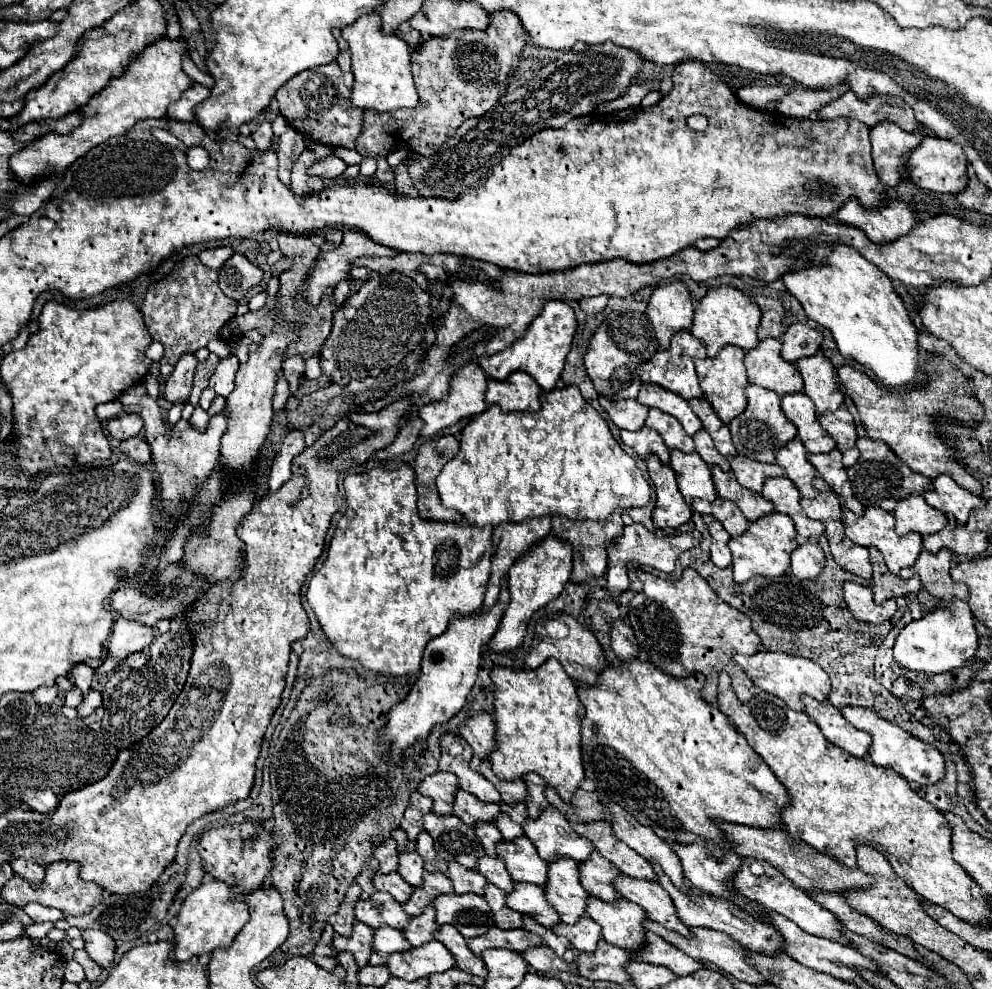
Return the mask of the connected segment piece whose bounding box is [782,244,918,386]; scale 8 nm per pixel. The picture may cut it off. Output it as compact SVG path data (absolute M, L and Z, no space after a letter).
M836 244L836 246L832 246L830 254L826 258L822 258L820 264L806 266L800 270L790 270L782 276L782 282L784 282L786 290L802 304L808 318L816 320L818 324L822 324L824 328L828 328L832 332L832 336L838 344L838 350L844 358L852 358L858 364L870 368L884 386L902 386L916 378L918 330L916 330L914 322L910 320L908 308L894 292L890 278L882 270L874 268L874 264L866 262L854 248Z

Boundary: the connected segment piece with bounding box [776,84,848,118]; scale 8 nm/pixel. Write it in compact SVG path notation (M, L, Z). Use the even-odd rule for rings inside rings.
M840 84L832 90L804 90L794 88L788 96L776 102L778 112L792 118L808 118L812 112L818 112L822 106L826 106L830 100L836 100L846 92L846 84Z

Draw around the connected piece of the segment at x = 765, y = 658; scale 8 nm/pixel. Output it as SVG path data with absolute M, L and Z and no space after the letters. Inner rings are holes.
M760 650L752 656L742 656L742 654L734 654L732 660L736 664L740 664L744 668L744 672L748 674L748 678L762 690L782 698L788 708L802 712L804 704L800 700L802 694L808 694L816 700L826 700L830 694L830 680L828 674L812 660L808 658L800 658L800 656L788 656L788 654L776 654L776 652L768 652L768 650Z

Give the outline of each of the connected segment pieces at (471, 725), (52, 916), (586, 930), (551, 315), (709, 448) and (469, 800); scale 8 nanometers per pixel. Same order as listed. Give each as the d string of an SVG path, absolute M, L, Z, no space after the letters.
M478 712L472 718L468 718L464 722L464 726L460 728L460 736L472 746L472 752L484 760L488 758L490 750L494 748L494 720L492 714L488 712Z
M36 902L26 904L24 912L26 912L34 922L56 922L56 920L64 918L64 914L62 914L60 910L54 910L54 908L48 908L48 906L42 906L42 904L36 904Z
M582 916L576 924L558 922L550 930L558 936L566 936L570 940L570 944L580 952L594 952L598 940L602 938L600 936L600 926L588 916Z
M550 300L550 302L546 302L542 314L530 324L530 328L524 332L524 336L520 340L512 342L508 348L496 352L494 356L478 358L478 364L494 380L506 380L512 372L522 370L522 372L530 374L542 386L542 390L546 390L546 392L554 390L554 386L562 374L566 354L570 352L576 326L578 326L578 322L576 322L574 310L568 304L560 302L560 300Z
M698 430L698 434L694 434L694 442L696 442L696 452L702 456L702 460L708 466L720 466L724 472L730 470L728 460L716 450L716 446L706 430Z
M456 790L456 800L454 800L454 816L458 816L464 824L474 826L476 820L486 820L492 822L494 816L500 814L500 804L486 804L482 800L478 800L476 796L464 792L464 790Z

